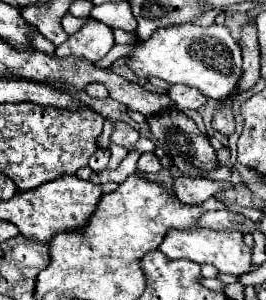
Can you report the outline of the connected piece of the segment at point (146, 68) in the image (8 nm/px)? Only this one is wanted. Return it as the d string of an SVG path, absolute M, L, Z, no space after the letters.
M179 24L155 30L145 42L137 42L137 50L131 54L129 68L139 78L157 76L169 84L185 84L199 88L199 92L211 100L227 100L237 90L241 80L241 50L229 30L219 24L207 28L195 24Z

